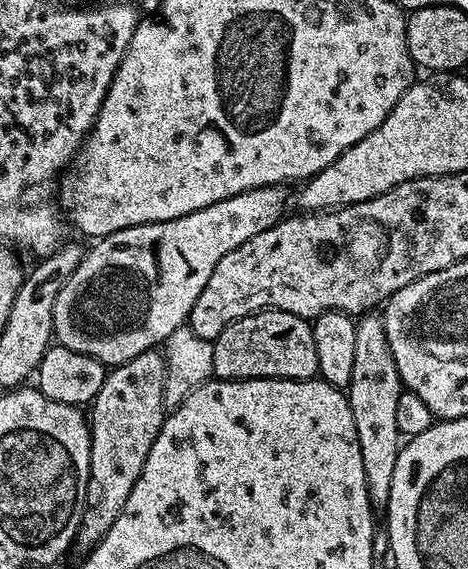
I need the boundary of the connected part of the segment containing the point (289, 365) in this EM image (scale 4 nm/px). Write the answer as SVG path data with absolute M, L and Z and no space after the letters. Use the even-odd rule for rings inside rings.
M267 308L237 318L213 343L214 378L313 378L318 374L314 327L292 312Z

